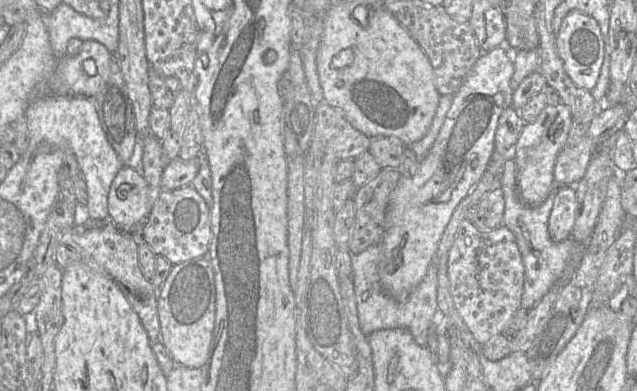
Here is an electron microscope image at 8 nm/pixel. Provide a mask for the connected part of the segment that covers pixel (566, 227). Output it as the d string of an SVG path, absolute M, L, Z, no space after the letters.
M558 186L548 221L548 233L553 242L571 238L576 221L577 195L575 186Z

